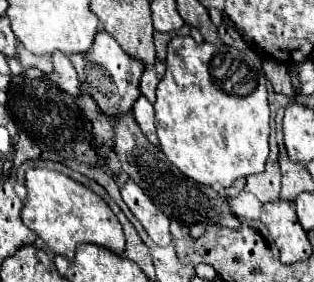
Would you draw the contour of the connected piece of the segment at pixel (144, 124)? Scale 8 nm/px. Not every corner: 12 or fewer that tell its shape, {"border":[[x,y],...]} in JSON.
{"border":[[139,96],[135,120],[151,144],[159,144],[155,134],[153,104]]}

